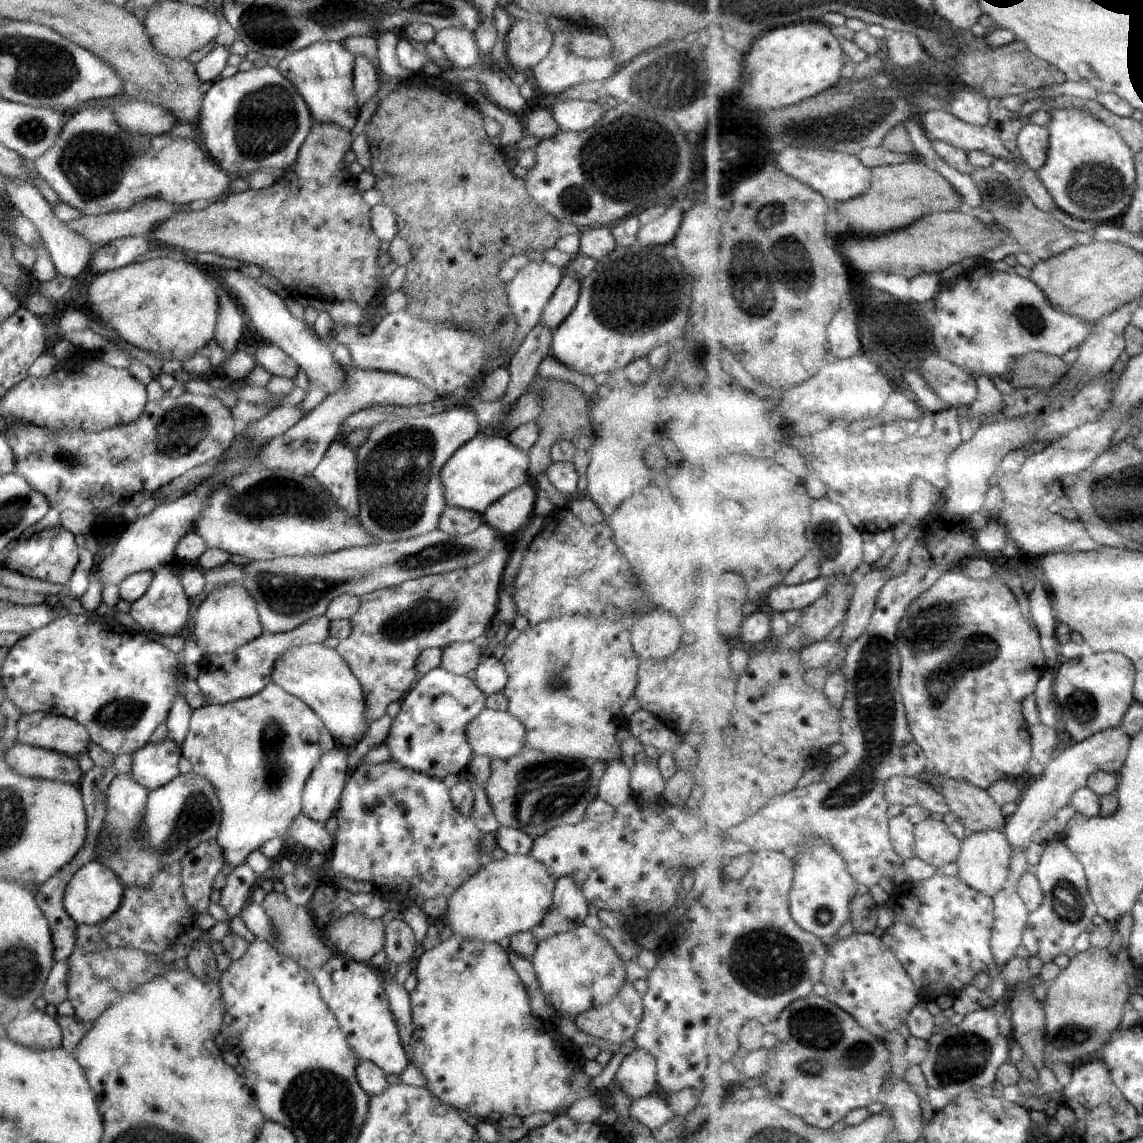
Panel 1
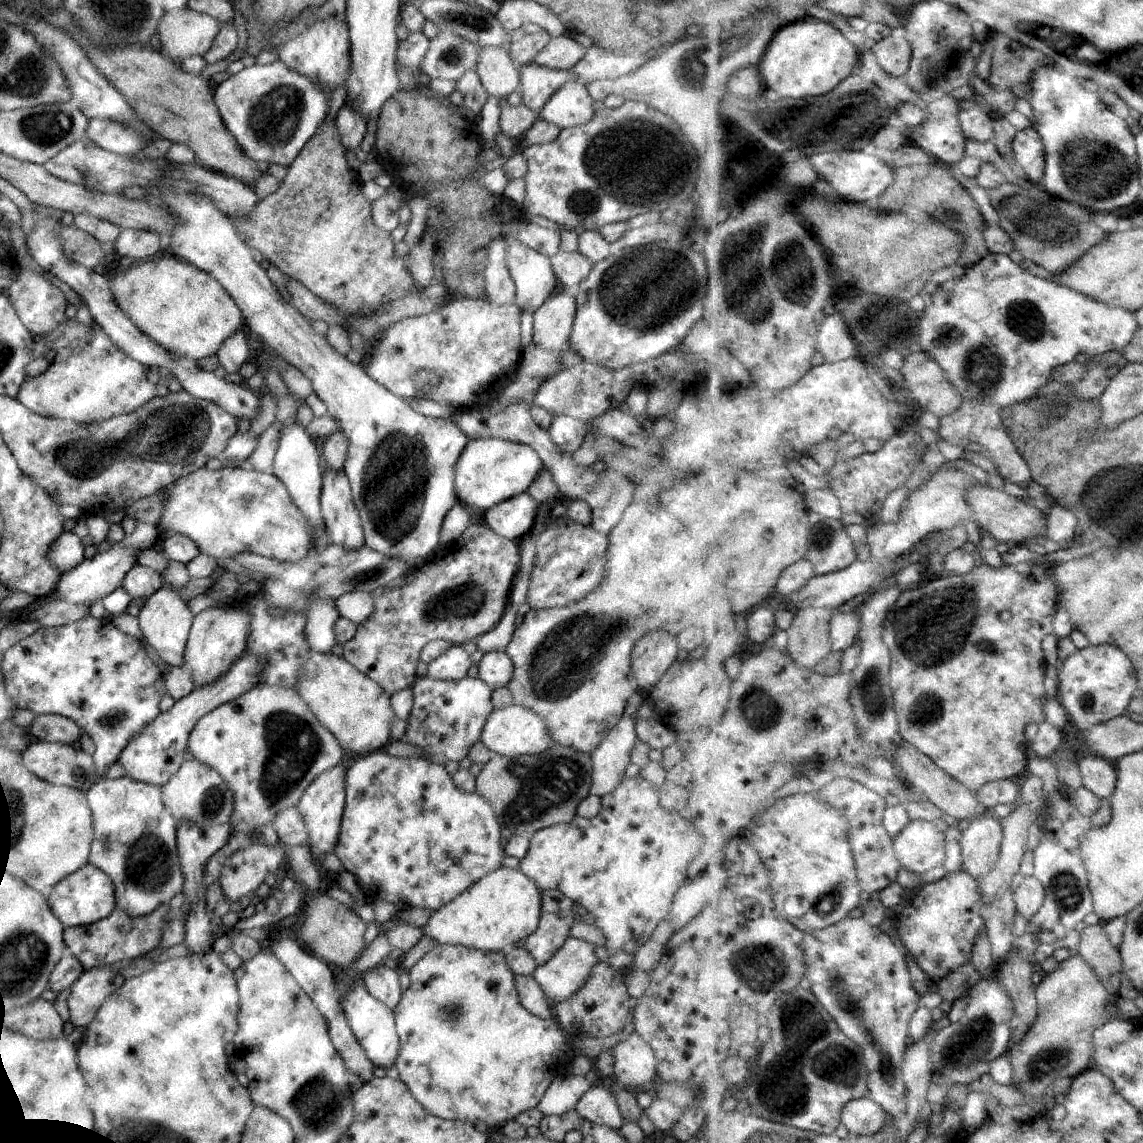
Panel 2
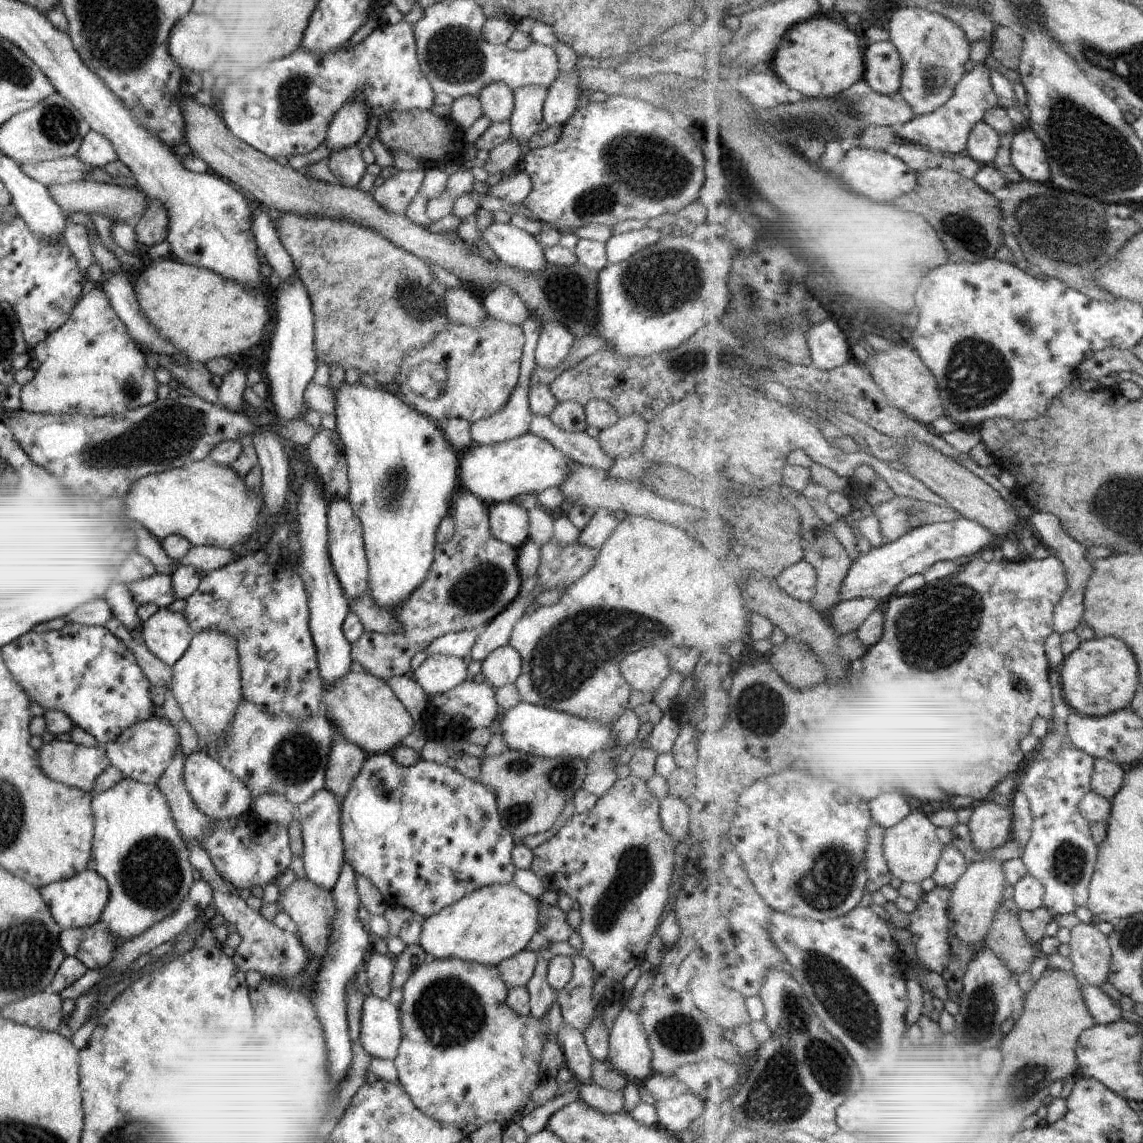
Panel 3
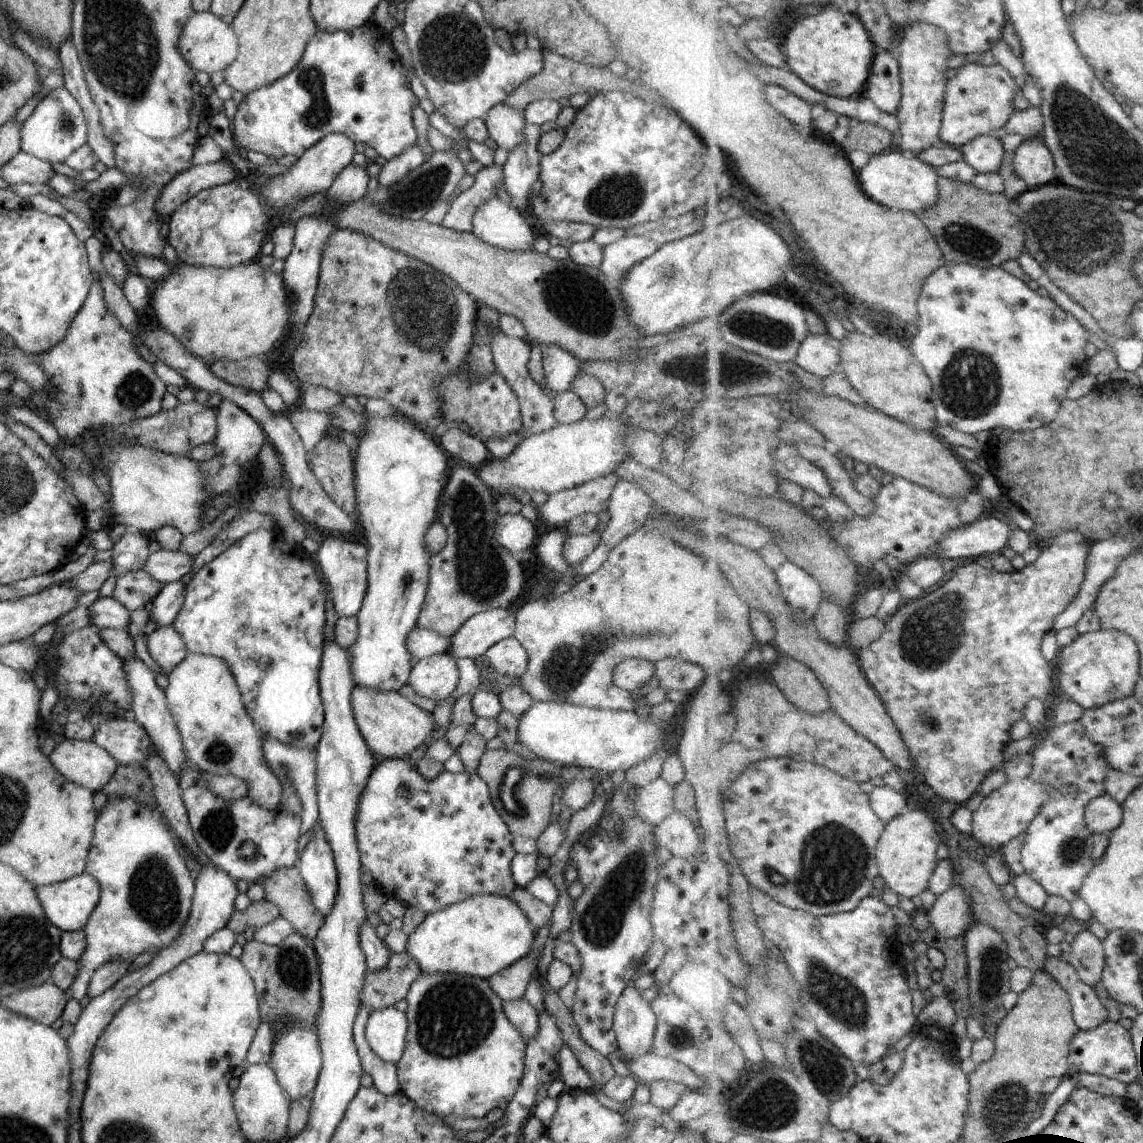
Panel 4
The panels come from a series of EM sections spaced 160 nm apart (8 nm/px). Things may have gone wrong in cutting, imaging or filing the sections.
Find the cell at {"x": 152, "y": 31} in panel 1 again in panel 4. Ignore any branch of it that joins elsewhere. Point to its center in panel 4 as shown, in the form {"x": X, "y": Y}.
{"x": 208, "y": 45}

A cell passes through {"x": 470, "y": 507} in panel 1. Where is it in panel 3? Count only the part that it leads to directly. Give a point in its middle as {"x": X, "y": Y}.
{"x": 526, "y": 464}

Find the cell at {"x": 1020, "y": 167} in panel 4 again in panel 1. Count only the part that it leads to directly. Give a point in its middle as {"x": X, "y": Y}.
{"x": 1034, "y": 141}

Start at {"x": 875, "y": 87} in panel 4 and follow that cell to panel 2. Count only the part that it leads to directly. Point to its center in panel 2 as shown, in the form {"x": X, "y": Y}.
{"x": 894, "y": 55}

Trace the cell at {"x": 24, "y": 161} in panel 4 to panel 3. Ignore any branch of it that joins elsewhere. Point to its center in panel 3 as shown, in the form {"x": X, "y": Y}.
{"x": 69, "y": 169}

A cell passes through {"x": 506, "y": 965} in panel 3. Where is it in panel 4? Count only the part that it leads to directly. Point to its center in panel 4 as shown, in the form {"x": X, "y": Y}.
{"x": 509, "y": 985}

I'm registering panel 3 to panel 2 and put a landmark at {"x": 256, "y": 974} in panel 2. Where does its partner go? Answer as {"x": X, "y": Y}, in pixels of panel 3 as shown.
{"x": 256, "y": 974}

